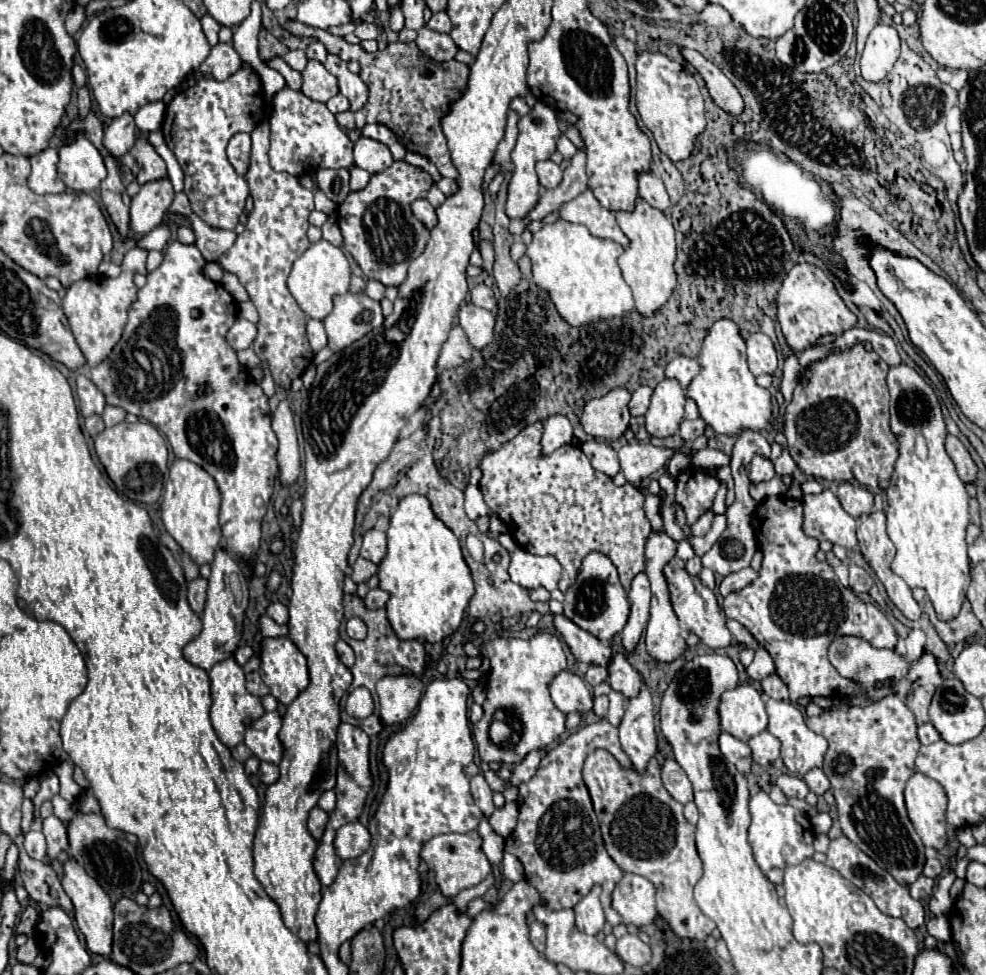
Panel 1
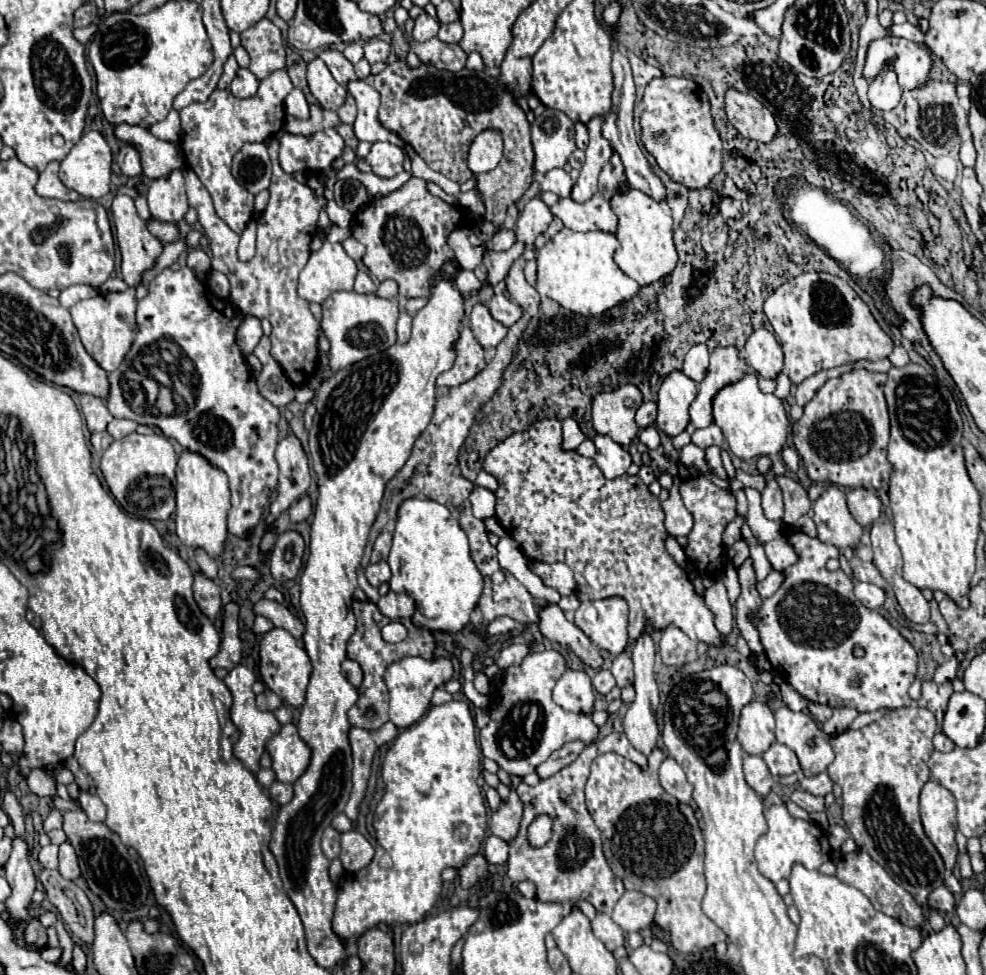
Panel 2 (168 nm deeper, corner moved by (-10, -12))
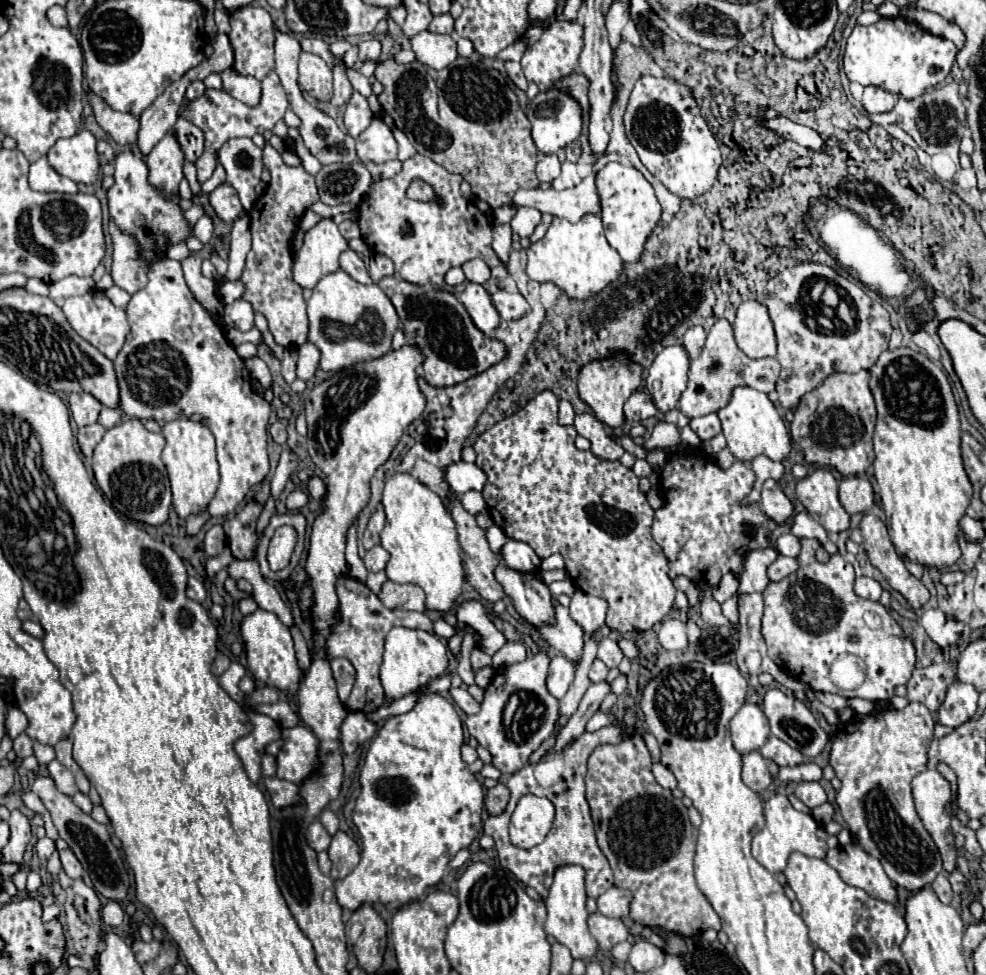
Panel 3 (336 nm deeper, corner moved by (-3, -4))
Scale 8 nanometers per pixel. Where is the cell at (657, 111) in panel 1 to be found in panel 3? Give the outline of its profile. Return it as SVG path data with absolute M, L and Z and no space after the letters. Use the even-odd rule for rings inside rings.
M642 76L624 114L626 136L636 148L642 164L676 196L694 198L710 190L722 164L718 142L704 120L692 90L670 76Z

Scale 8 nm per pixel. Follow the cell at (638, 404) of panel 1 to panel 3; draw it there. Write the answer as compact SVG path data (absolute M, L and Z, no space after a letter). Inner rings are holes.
M634 392L624 406L624 414L626 414L626 420L630 422L642 422L646 418L656 416L658 410L646 392Z

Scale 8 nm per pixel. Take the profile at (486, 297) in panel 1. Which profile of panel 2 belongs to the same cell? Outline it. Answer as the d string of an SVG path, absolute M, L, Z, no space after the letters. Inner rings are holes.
M495 294L491 300L489 300L489 312L495 320L499 320L503 326L513 326L521 316L523 316L523 310L517 302L505 298L503 294Z

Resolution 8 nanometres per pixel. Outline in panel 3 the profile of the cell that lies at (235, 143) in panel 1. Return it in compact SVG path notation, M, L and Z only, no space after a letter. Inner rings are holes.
M232 138L220 152L218 160L226 170L226 182L236 188L244 210L248 212L256 200L256 186L264 170L262 150L250 138Z

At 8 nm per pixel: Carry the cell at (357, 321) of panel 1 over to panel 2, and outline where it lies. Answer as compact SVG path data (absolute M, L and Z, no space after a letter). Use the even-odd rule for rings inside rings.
M353 290L333 292L323 302L321 330L329 340L329 368L331 372L343 370L363 358L379 354L397 342L395 326L399 318L397 300L379 298L375 294L357 294Z

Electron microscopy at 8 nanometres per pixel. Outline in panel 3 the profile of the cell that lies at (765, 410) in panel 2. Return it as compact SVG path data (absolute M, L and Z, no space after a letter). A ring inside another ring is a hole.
M748 386L734 388L728 404L724 408L720 408L720 412L716 412L716 414L722 422L722 434L728 440L728 450L738 460L750 462L758 454L766 454L768 458L782 462L788 456L788 452L790 452L788 428L786 428L786 422L782 420L782 416L778 414L776 406L768 398L768 394L748 388Z

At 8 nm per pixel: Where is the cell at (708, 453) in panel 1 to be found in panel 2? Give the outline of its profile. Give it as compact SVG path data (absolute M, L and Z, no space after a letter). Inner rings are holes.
M693 442L687 444L687 446L681 450L679 458L681 458L681 462L683 462L685 466L695 466L695 468L699 468L701 472L709 472L707 462L705 462L705 452L703 452L701 448L697 448Z

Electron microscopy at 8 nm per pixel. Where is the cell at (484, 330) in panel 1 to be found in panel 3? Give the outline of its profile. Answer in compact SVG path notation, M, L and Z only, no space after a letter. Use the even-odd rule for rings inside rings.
M468 284L458 298L468 310L476 328L480 328L480 332L484 332L490 338L500 322L500 316L490 300L490 294L480 284Z

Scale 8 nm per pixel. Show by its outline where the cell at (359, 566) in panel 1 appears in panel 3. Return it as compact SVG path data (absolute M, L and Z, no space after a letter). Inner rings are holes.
M374 546L364 556L364 564L366 564L368 572L380 572L380 570L384 570L388 560L390 560L390 554L382 546Z

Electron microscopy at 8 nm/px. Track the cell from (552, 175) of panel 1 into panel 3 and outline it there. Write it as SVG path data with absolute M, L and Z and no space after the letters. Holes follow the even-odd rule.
M556 154L540 156L540 162L536 166L536 176L540 182L554 182L560 176L560 162Z

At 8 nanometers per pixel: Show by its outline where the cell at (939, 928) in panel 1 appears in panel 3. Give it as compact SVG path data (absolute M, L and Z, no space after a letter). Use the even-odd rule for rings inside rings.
M910 702L904 710L894 710L894 708L876 710L854 722L840 724L832 736L832 750L828 756L830 766L834 768L836 776L842 780L842 788L836 794L836 802L850 828L852 840L866 854L874 856L884 866L892 882L906 888L908 892L918 892L920 888L926 888L942 872L940 854L930 834L922 826L920 818L916 816L912 790L910 790L912 778L926 770L926 760L928 760L926 750L932 742L932 730L934 730L932 714L920 702Z

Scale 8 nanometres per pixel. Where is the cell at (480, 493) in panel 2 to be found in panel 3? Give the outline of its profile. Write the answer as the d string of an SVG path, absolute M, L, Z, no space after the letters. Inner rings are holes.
M458 462L448 466L446 470L446 480L450 484L450 488L462 496L468 490L478 490L482 492L484 484L486 484L486 474L476 466L476 464L468 464L468 462Z

